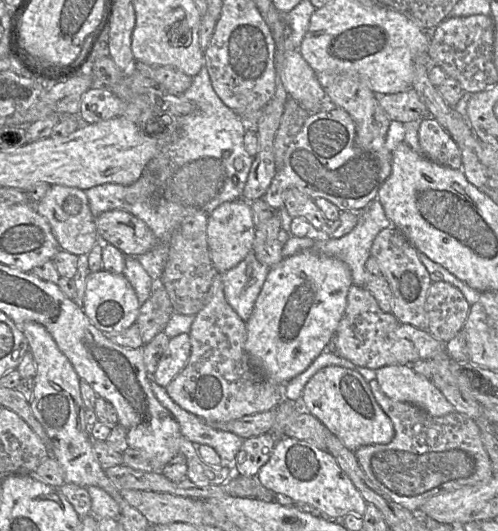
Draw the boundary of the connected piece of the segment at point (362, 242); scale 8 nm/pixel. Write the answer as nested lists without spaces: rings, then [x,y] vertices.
[[[374,200],[360,213],[357,214],[357,224],[345,236],[335,239],[329,236],[310,237],[291,236],[283,246],[283,255],[291,256],[302,250],[312,250],[326,256],[332,256],[342,260],[349,268],[352,284],[365,287],[368,281],[368,272],[365,268],[366,260],[371,256],[370,249],[376,235],[384,228],[391,227],[392,223],[386,216],[383,205],[379,200]]]

